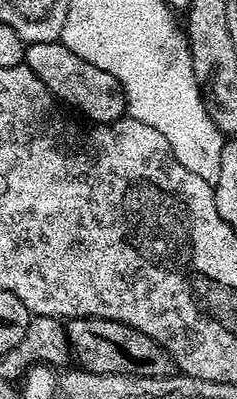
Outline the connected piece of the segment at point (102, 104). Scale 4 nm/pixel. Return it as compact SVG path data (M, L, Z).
M62 41L32 42L26 49L26 66L42 80L47 91L64 107L72 106L73 109L80 110L84 114L82 117L91 124L110 124L124 117L127 101L123 89L116 78L105 72L105 68L97 68L97 64L81 60L81 56L77 56L77 52L69 52Z

